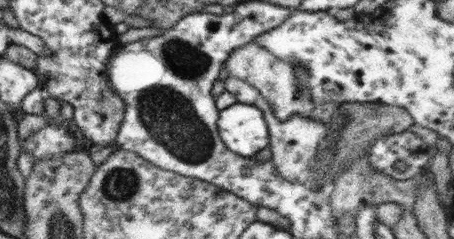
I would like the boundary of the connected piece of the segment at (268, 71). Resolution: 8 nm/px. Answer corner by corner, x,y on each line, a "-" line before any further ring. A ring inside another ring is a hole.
251,42
234,49
223,64
223,77
240,79
252,86
263,97
263,101
269,103
279,120
286,121
294,116
309,118
312,110
317,108
313,104
313,95
308,87
308,73
296,60
293,62
281,60
270,51

